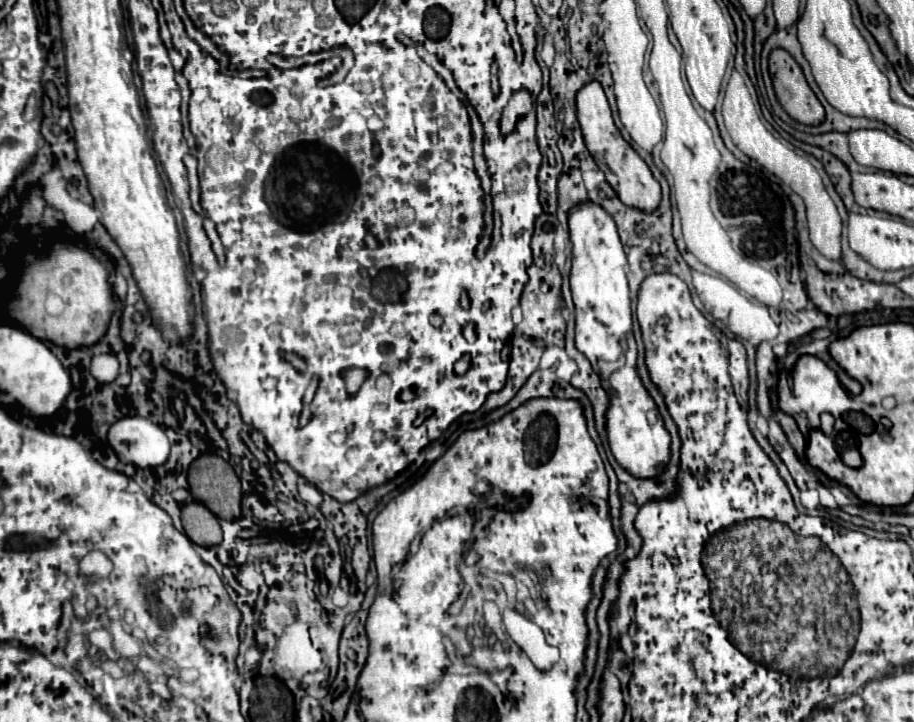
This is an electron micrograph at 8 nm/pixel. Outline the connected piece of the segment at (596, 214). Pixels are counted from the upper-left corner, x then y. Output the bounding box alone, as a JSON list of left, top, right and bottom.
[569,204,631,368]

